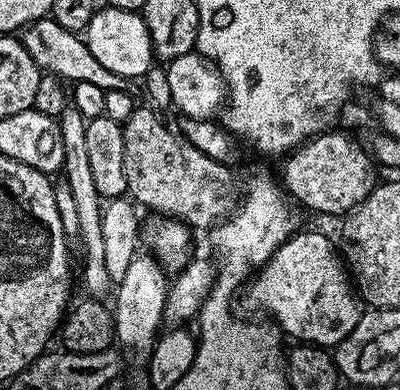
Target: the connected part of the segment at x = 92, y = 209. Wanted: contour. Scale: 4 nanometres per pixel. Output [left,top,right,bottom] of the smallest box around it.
[59,106,111,297]

